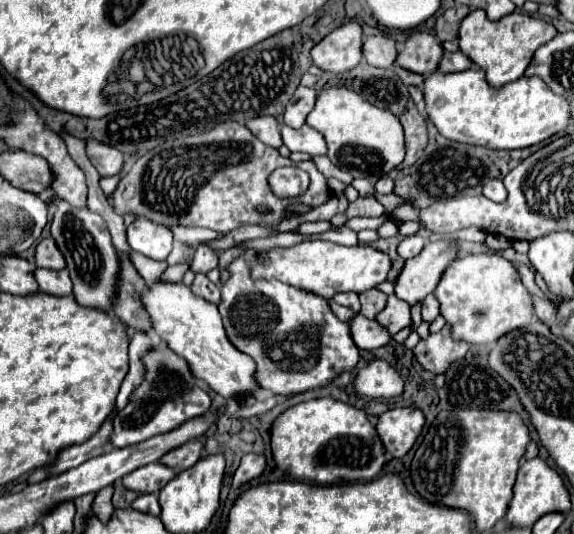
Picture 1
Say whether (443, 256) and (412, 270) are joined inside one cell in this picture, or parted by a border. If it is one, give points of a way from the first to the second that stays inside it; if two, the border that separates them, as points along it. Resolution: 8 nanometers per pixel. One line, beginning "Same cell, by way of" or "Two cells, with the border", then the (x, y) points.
Same cell, by way of (428, 271)

